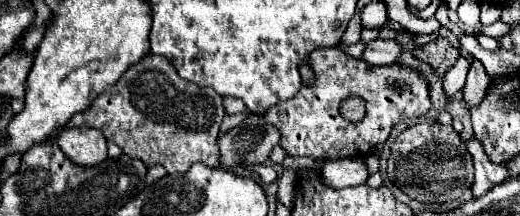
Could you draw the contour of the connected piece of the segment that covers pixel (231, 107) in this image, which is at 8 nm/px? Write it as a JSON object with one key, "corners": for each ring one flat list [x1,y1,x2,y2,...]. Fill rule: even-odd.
{"corners":[[223,97,223,103,225,103,225,111,227,111,229,115,237,115,237,113,247,111,247,107,243,105,241,99,235,99,235,97]]}

